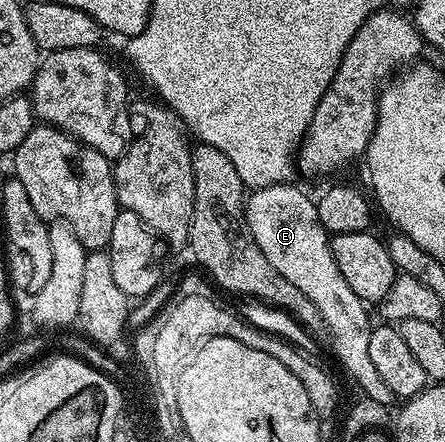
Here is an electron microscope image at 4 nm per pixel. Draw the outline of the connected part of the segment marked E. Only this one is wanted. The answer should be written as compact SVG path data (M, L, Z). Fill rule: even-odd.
M278 182L274 186L263 186L249 191L244 202L246 226L250 235L256 240L260 252L268 256L272 268L288 280L288 284L300 288L312 304L316 304L316 312L326 325L325 333L334 341L334 354L338 362L358 381L358 386L365 397L389 407L395 401L392 388L380 380L379 373L372 365L368 353L368 340L372 329L367 303L362 301L352 288L348 288L344 276L340 276L340 268L336 268L336 260L330 247L331 235L320 224L318 203L309 198L294 184Z

